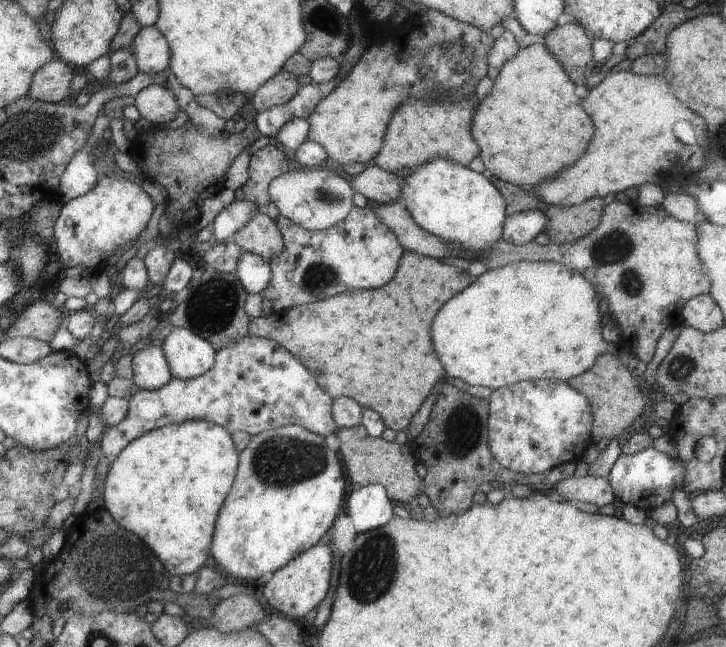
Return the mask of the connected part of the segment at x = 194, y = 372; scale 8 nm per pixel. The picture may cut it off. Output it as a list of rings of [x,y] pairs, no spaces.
[[[174,327],[163,339],[162,350],[169,361],[173,378],[191,379],[210,370],[217,358],[217,349],[196,332]]]

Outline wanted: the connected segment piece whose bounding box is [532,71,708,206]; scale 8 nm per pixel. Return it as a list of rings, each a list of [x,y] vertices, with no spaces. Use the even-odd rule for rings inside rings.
[[[617,71],[614,73],[608,73],[605,76],[605,79],[594,86],[594,88],[589,89],[585,92],[585,100],[583,101],[583,106],[588,114],[590,114],[593,122],[595,124],[595,134],[594,138],[591,141],[587,152],[572,166],[569,166],[568,169],[563,171],[560,175],[550,176],[553,178],[552,181],[544,181],[541,182],[540,185],[536,185],[532,187],[533,192],[537,192],[540,198],[551,205],[577,205],[581,202],[588,201],[593,198],[604,198],[606,194],[610,192],[610,194],[616,194],[618,192],[622,192],[630,187],[639,187],[644,183],[654,183],[658,182],[658,177],[662,172],[670,172],[670,170],[674,170],[678,164],[682,166],[682,171],[684,173],[694,173],[692,176],[696,176],[699,174],[698,170],[706,164],[706,152],[708,152],[708,138],[706,138],[706,122],[704,122],[704,118],[702,116],[698,116],[698,114],[694,114],[688,106],[684,106],[672,92],[670,92],[670,82],[666,82],[666,76],[660,75],[639,75],[632,71]],[[680,120],[688,120],[690,124],[692,124],[692,128],[694,128],[694,136],[696,136],[696,142],[694,144],[686,144],[686,142],[682,142],[682,140],[678,139],[678,136],[674,134],[674,126],[680,122]]]

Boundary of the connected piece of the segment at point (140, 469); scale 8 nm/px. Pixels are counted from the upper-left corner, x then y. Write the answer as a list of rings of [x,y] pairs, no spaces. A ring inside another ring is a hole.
[[[189,420],[181,423],[172,423],[159,429],[152,429],[149,433],[143,434],[126,446],[124,450],[111,462],[107,478],[104,483],[104,508],[110,511],[110,514],[116,521],[126,530],[137,534],[164,563],[171,575],[189,575],[198,573],[207,563],[211,563],[211,544],[213,534],[215,533],[216,521],[219,518],[220,510],[222,510],[228,494],[231,492],[235,484],[235,478],[238,474],[240,466],[240,452],[238,446],[233,441],[233,435],[226,427],[220,426],[218,423]]]

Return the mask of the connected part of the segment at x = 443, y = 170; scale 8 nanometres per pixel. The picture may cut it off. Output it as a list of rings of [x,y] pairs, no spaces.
[[[434,159],[413,168],[414,173],[405,178],[400,202],[412,215],[416,224],[449,243],[468,248],[472,255],[486,253],[494,242],[502,238],[506,220],[503,194],[492,184],[487,173],[477,173],[454,161]]]

